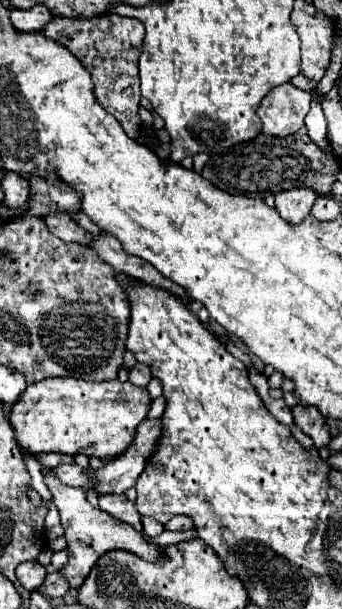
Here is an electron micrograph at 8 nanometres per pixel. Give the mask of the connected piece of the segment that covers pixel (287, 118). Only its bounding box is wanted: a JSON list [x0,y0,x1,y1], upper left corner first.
[258,82,310,136]

